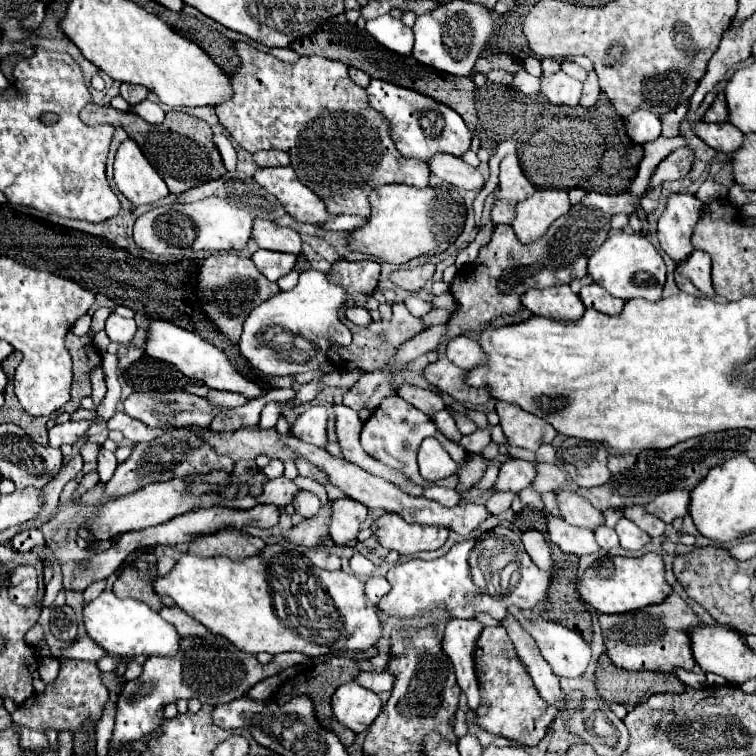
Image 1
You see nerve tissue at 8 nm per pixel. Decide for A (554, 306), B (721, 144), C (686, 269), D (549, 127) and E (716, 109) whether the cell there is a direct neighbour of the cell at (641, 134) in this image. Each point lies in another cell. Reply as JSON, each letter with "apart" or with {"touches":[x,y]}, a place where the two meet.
{"A":"apart","B":"apart","C":"apart","D":{"touches":[626,132]},"E":"apart"}

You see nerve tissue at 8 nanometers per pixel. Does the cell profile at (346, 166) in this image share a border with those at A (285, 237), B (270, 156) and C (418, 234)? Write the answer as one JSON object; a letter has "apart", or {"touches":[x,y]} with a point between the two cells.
{"A":"apart","B":{"touches":[278,149]},"C":{"touches":[385,185]}}

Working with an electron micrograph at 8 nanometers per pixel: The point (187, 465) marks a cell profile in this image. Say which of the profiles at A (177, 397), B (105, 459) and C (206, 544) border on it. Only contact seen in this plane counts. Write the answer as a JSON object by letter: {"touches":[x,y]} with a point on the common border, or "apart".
{"A":{"touches":[176,428]},"B":{"touches":[112,474]},"C":"apart"}

